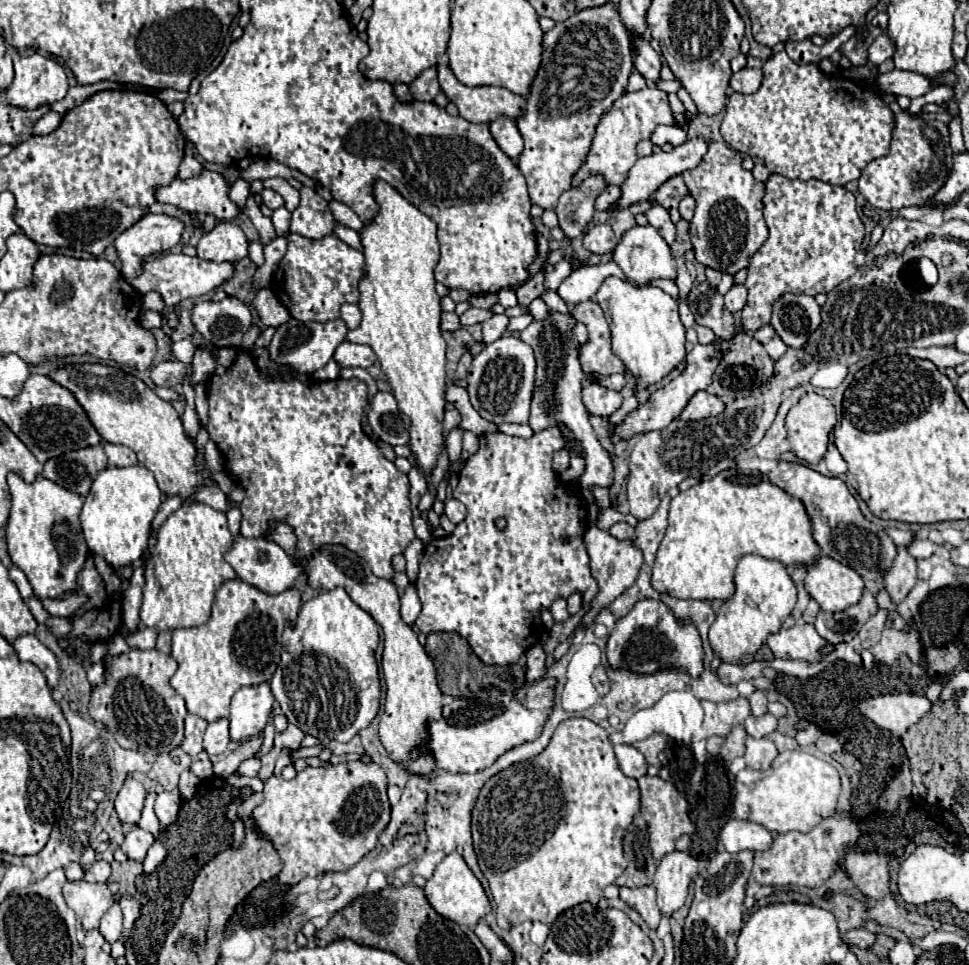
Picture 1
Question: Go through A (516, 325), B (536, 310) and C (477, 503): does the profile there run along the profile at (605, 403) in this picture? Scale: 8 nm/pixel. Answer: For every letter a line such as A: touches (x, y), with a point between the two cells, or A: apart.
A: apart
B: apart
C: apart

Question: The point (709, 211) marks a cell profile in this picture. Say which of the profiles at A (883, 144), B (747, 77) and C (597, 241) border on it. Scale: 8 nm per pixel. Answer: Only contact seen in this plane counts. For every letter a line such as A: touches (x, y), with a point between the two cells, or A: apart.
A: touches (733, 148)
B: apart
C: apart

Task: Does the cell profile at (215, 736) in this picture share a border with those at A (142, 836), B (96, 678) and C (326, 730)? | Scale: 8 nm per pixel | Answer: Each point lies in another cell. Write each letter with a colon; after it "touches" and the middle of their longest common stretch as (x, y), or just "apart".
A: apart
B: apart
C: apart

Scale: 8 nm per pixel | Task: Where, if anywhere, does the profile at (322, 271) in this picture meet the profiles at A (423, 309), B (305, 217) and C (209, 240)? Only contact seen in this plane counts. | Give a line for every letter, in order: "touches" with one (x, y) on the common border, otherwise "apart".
A: touches (361, 276)
B: touches (309, 238)
C: apart

